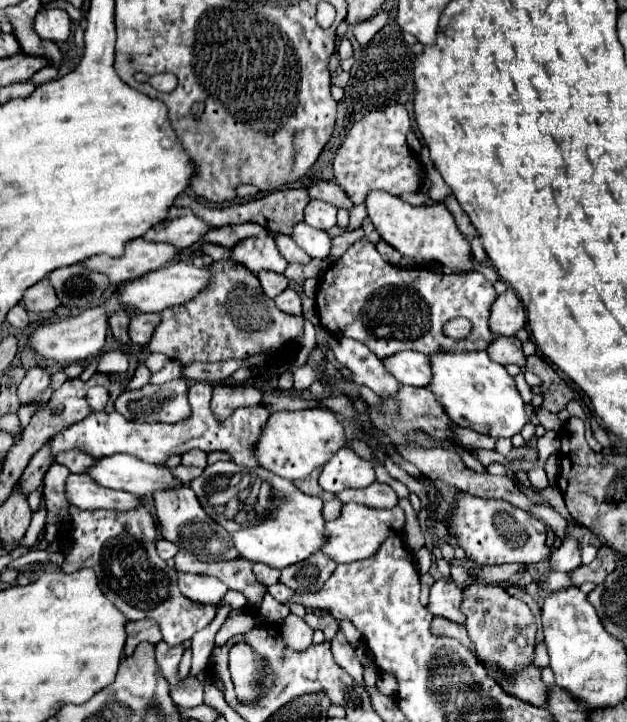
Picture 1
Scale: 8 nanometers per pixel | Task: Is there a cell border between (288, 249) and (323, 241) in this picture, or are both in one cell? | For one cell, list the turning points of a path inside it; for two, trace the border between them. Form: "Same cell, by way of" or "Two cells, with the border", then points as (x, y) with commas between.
Two cells, with the border (291, 235), (292, 240), (308, 256), (311, 256), (311, 259)

